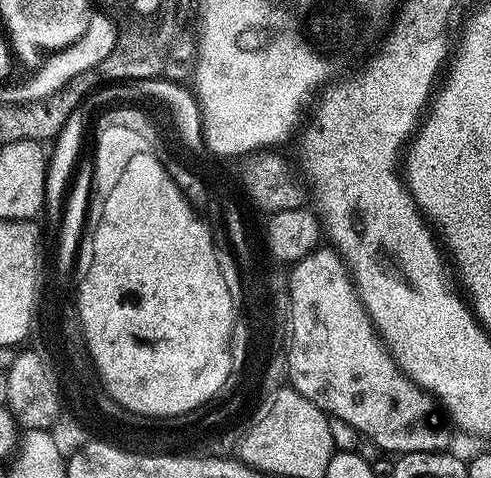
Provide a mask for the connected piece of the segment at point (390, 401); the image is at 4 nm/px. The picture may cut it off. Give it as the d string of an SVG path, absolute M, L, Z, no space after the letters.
M317 247L304 257L301 261L297 261L291 266L289 275L286 280L288 288L288 295L291 299L296 301L296 345L293 349L293 355L290 360L290 369L288 381L291 388L298 390L300 394L306 399L310 399L310 403L314 403L322 410L323 413L328 414L329 418L337 417L338 419L346 419L346 423L350 423L350 427L354 427L361 435L361 438L373 441L374 444L388 455L403 455L406 453L435 453L437 451L444 451L448 446L448 433L440 426L441 414L438 412L437 402L434 400L431 393L425 393L423 389L419 389L412 380L410 380L402 370L396 365L395 359L388 353L388 348L384 346L383 341L380 340L380 335L376 328L372 326L372 320L369 319L364 305L360 302L360 296L356 293L355 284L348 272L347 265L340 257L340 254L331 247Z

